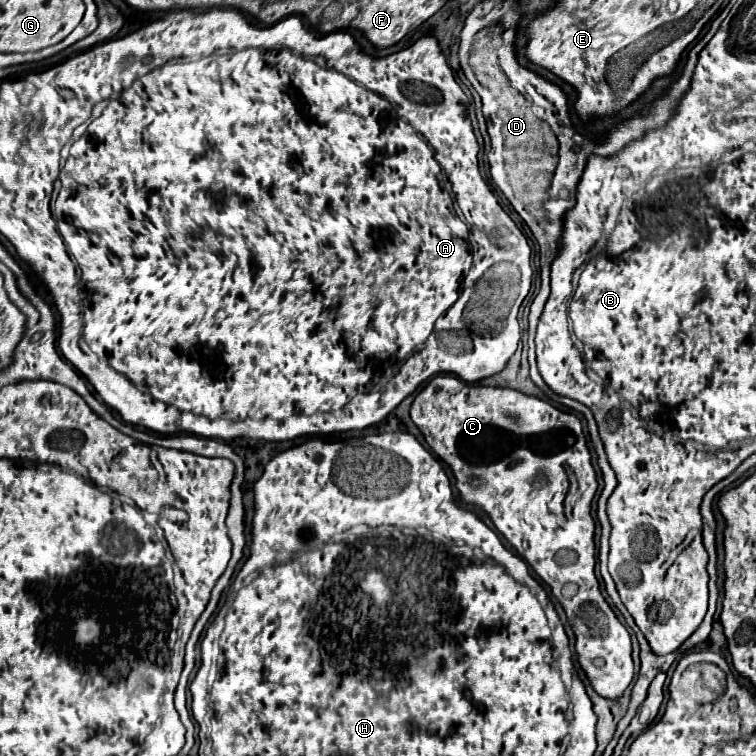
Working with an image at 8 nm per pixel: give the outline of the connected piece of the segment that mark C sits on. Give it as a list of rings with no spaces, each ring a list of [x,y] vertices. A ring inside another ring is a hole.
[[[435,376],[415,396],[411,404],[411,418],[425,436],[429,448],[453,470],[461,500],[477,504],[483,512],[487,512],[495,528],[507,538],[517,554],[525,558],[537,576],[551,586],[553,596],[567,610],[569,624],[575,632],[577,662],[589,678],[593,690],[607,700],[619,700],[631,684],[635,672],[631,660],[631,640],[629,632],[603,598],[595,576],[595,518],[591,514],[591,502],[599,484],[577,414],[563,412],[545,400],[513,388],[473,386],[451,376]],[[471,472],[483,480],[481,488],[469,486]]]

